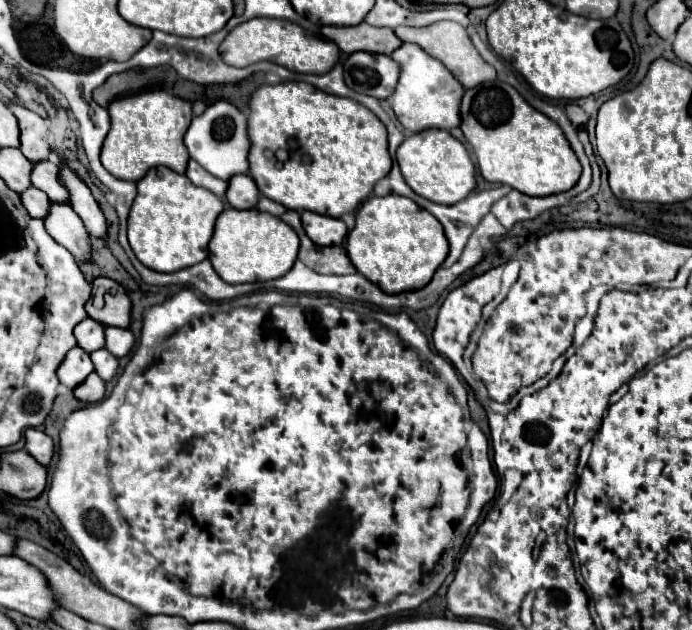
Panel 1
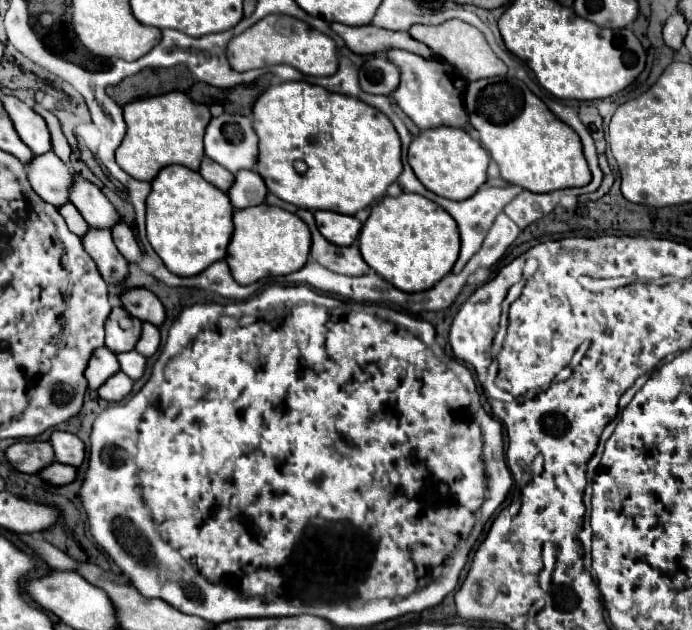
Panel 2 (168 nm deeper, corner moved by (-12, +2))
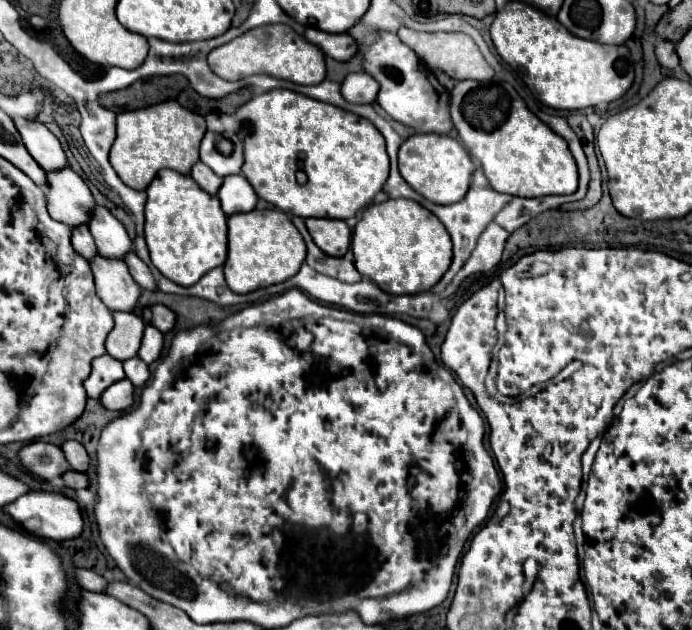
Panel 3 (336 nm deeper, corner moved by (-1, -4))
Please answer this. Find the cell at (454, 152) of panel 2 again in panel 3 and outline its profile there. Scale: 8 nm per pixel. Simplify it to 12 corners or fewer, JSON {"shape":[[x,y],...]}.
{"shape":[[417,133],[399,171],[439,205],[461,201],[477,167],[449,135]]}

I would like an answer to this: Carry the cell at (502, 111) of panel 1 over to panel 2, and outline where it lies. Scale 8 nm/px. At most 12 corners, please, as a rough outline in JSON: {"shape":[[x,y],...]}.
{"shape":[[520,79],[464,103],[504,181],[588,185],[580,137]]}

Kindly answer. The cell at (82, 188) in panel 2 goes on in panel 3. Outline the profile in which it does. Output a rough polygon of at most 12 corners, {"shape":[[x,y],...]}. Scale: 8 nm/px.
{"shape":[[95,205],[87,227],[101,255],[131,251],[125,227]]}

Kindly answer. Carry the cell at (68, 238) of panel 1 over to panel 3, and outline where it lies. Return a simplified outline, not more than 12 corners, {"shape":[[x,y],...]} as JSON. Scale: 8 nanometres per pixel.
{"shape":[[121,259],[91,261],[97,295],[133,311],[141,287]]}

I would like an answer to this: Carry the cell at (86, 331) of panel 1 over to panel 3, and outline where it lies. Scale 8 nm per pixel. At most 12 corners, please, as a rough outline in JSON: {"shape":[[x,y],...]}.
{"shape":[[113,313],[105,341],[119,361],[135,357],[145,329],[137,313]]}

